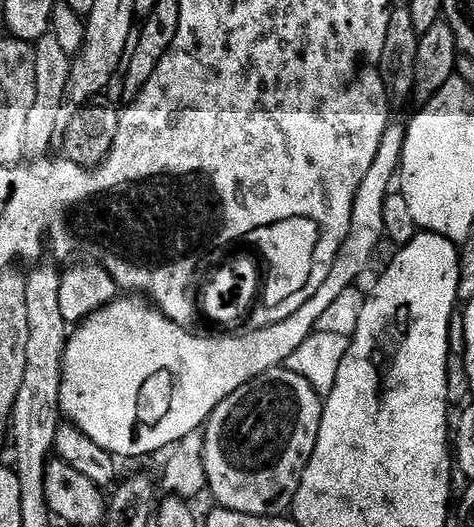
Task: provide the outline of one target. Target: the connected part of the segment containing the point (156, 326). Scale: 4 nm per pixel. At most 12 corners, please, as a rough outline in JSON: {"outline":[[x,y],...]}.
{"outline":[[387,122],[326,280],[284,321],[193,335],[119,297],[67,338],[61,414],[138,459],[289,364],[383,242]]}

